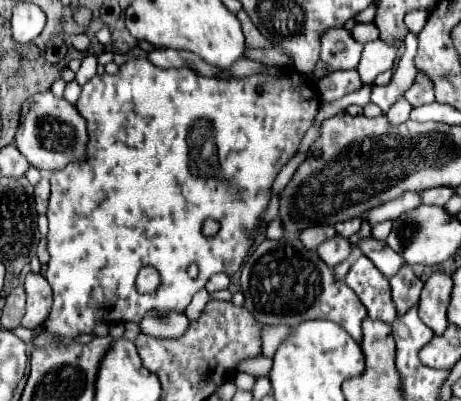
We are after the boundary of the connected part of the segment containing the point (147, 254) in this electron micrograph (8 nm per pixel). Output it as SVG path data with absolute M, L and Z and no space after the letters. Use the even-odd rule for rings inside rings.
M128 59L120 65L118 73L110 75L96 75L92 77L84 87L82 95L76 103L78 113L86 119L88 131L90 131L90 143L86 145L86 159L82 163L70 163L70 167L52 171L50 183L52 183L52 195L48 203L46 217L50 221L50 231L48 231L48 251L50 251L50 263L46 271L46 279L52 285L54 291L54 307L52 313L46 317L42 327L54 337L54 345L68 345L76 337L84 333L92 333L96 325L100 323L140 323L148 311L156 311L160 317L166 317L170 311L184 313L188 303L192 301L194 293L200 291L208 279L214 273L226 273L234 275L240 271L244 259L248 257L252 245L254 245L254 235L262 225L262 213L268 207L270 201L270 189L280 173L280 169L298 153L300 141L306 131L312 126L316 113L320 109L320 95L316 83L306 83L306 77L298 73L296 69L280 69L278 75L264 75L256 73L250 77L242 79L210 79L204 75L198 75L196 71L190 71L188 67L170 67L170 69L160 69L154 67L148 59ZM264 87L264 93L258 93L256 89ZM206 219L214 219L220 223L220 229L214 237L204 237L202 235L202 223ZM190 263L196 263L200 267L198 279L190 279L186 269ZM152 265L160 271L162 277L162 287L156 293L150 295L140 295L136 291L136 275L142 267Z

